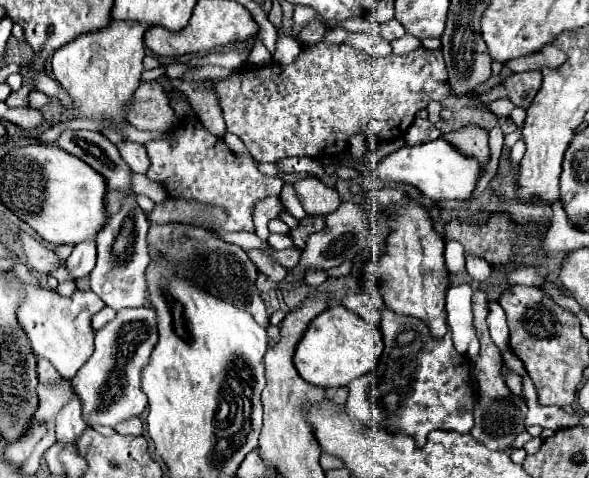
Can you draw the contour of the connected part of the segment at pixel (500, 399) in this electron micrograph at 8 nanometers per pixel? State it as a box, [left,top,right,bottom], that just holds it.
[472,290,526,450]

